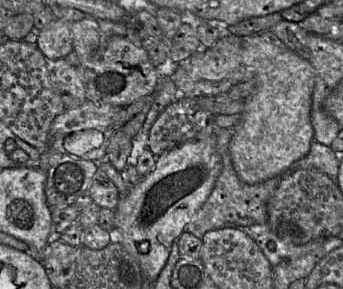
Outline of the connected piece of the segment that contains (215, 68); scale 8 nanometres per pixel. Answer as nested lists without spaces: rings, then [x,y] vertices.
[[[265,31],[242,37],[241,44],[229,51],[201,47],[190,61],[194,80],[219,81],[240,66],[254,73],[257,89],[246,100],[241,120],[233,128],[229,143],[233,167],[244,183],[257,184],[279,176],[308,154],[314,140],[311,120],[314,70],[307,60]]]

